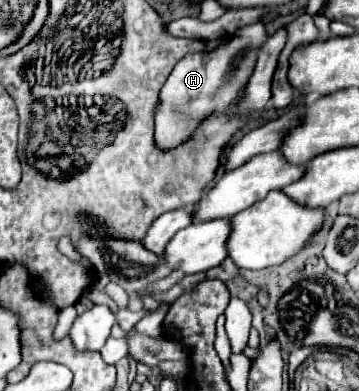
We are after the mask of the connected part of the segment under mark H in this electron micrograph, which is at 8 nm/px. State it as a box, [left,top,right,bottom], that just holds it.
[155,22,267,150]

